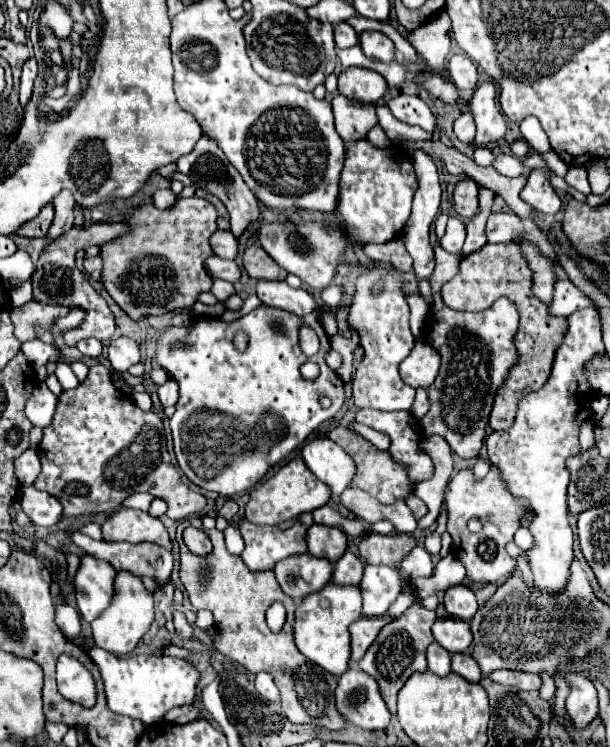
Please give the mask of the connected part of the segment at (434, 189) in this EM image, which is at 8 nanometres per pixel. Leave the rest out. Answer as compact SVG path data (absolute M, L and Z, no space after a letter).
M416 150L412 154L412 163L416 168L416 178L418 178L418 192L414 196L414 204L412 204L412 216L410 220L406 222L406 228L402 232L402 240L406 244L406 250L410 252L412 260L414 260L414 274L418 280L426 280L432 276L434 272L434 250L428 242L428 230L430 230L430 224L434 222L436 214L438 214L438 208L440 208L440 180L438 180L438 172L436 172L436 166L434 162L426 152L422 150Z

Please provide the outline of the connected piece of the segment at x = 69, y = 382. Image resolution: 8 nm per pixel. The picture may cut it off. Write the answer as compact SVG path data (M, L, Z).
M56 362L54 374L56 374L56 378L58 378L58 382L62 384L64 390L68 390L68 388L76 388L76 386L80 384L78 378L76 378L76 374L72 372L70 364L66 364L66 362Z

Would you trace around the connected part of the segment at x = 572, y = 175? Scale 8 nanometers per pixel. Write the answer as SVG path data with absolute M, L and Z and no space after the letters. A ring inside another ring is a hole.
M570 166L568 174L566 174L566 182L576 188L582 194L590 194L590 186L588 186L588 178L586 178L586 168L584 166Z

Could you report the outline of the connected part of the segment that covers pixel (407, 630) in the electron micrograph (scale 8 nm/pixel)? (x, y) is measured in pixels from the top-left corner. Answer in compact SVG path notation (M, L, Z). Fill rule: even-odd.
M416 602L398 620L388 622L380 630L380 634L376 636L376 640L372 642L372 646L368 648L368 652L364 654L364 658L358 664L364 672L368 672L372 678L376 678L376 682L380 686L380 694L382 694L388 710L394 716L392 726L396 726L396 728L398 728L398 724L396 724L396 694L400 692L404 682L414 672L426 672L428 670L426 668L426 648L434 640L434 636L430 632L434 620L436 620L436 612L426 610L420 602Z

